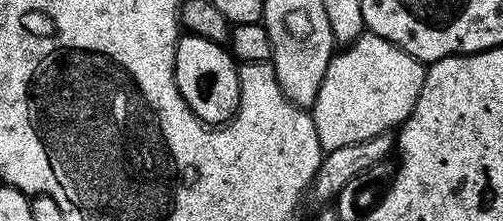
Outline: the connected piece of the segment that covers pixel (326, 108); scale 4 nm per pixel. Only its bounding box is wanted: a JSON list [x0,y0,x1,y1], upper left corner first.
[311,32,426,150]

